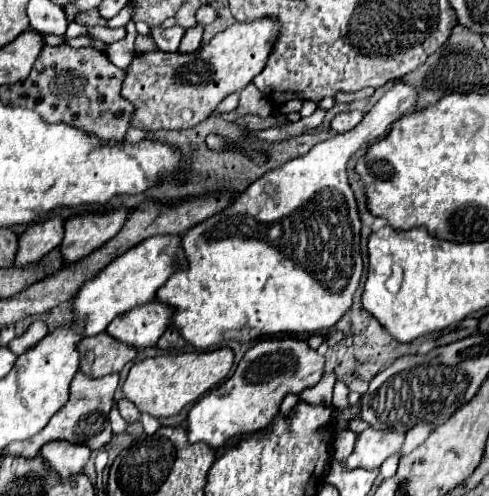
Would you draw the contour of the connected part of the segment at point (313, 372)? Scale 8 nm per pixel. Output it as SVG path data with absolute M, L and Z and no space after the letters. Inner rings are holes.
M266 338L256 342L244 358L238 362L232 378L202 396L186 418L188 442L204 442L212 450L224 446L232 436L256 432L266 428L286 394L298 394L308 386L314 386L324 374L324 356L298 338Z

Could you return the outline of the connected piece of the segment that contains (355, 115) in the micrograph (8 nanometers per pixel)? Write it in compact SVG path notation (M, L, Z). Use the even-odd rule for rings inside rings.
M352 110L352 112L340 112L340 114L336 114L334 118L332 118L332 122L330 122L330 126L332 126L332 130L336 130L338 134L342 134L342 132L348 132L348 130L352 130L360 120L362 120L362 112L358 112L358 110Z

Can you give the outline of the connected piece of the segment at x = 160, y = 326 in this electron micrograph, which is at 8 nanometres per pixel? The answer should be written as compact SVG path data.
M148 302L114 318L106 332L132 348L146 348L158 342L170 326L170 316L170 306L162 302Z

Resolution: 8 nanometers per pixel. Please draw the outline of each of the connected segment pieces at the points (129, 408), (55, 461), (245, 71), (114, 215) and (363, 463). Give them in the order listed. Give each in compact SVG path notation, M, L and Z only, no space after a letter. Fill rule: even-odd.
M120 398L118 400L118 412L120 412L120 416L130 424L130 422L136 422L138 418L140 418L140 412L138 412L138 408L128 400L128 398Z
M48 442L40 452L62 478L82 470L92 454L88 446L74 446L70 442Z
M254 20L252 24L234 22L192 54L150 50L134 56L122 82L122 98L134 106L130 124L150 132L192 128L206 120L228 94L240 92L266 66L276 32L270 20Z
M124 208L108 214L80 214L72 216L64 224L64 238L60 242L60 254L64 266L74 264L112 240L124 226L128 212Z
M369 427L362 434L358 434L352 464L354 468L378 468L390 456L400 451L405 433L396 430L376 430Z

